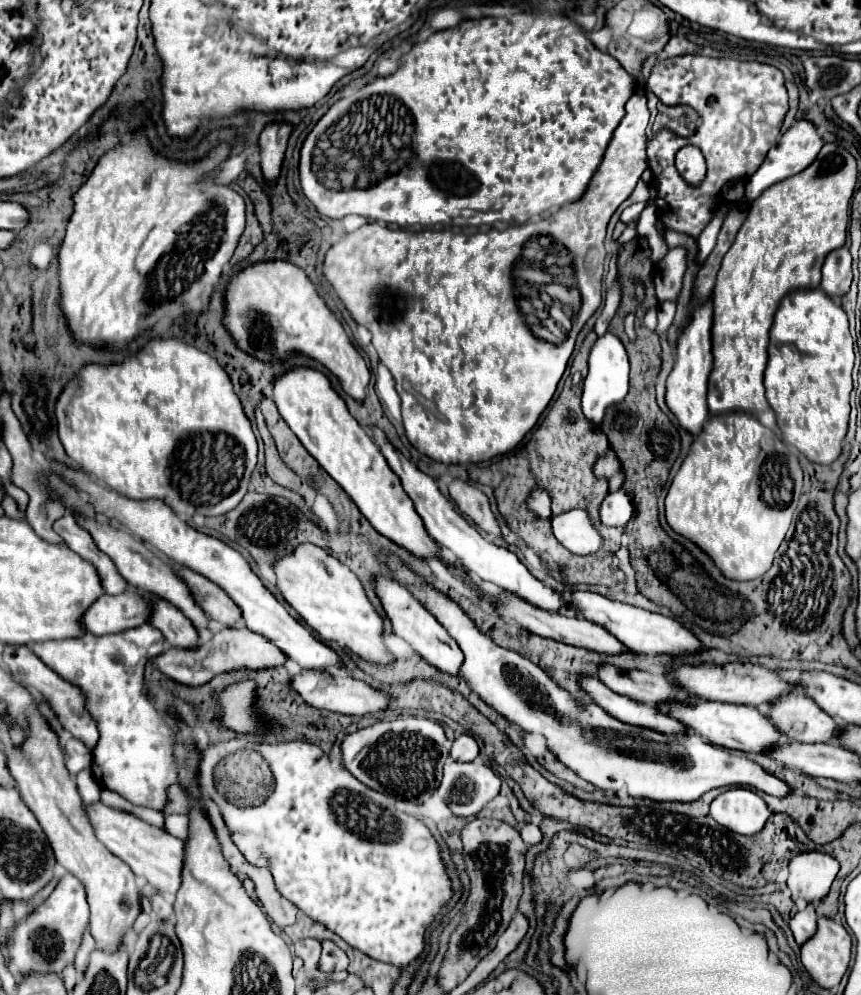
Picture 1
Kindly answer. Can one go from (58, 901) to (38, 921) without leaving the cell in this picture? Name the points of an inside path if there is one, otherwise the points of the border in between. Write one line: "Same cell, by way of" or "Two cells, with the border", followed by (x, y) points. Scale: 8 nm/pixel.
Same cell, by way of (49, 918)

